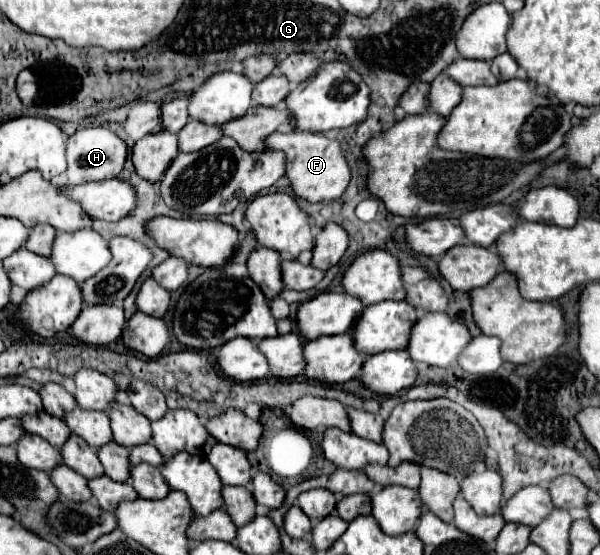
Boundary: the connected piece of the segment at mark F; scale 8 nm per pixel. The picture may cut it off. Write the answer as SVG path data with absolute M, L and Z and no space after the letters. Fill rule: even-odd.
M292 129L290 133L272 133L266 143L270 149L280 149L286 153L286 159L288 159L286 175L290 177L292 189L298 197L304 197L310 203L336 201L348 189L350 165L338 141L330 141L320 133Z

